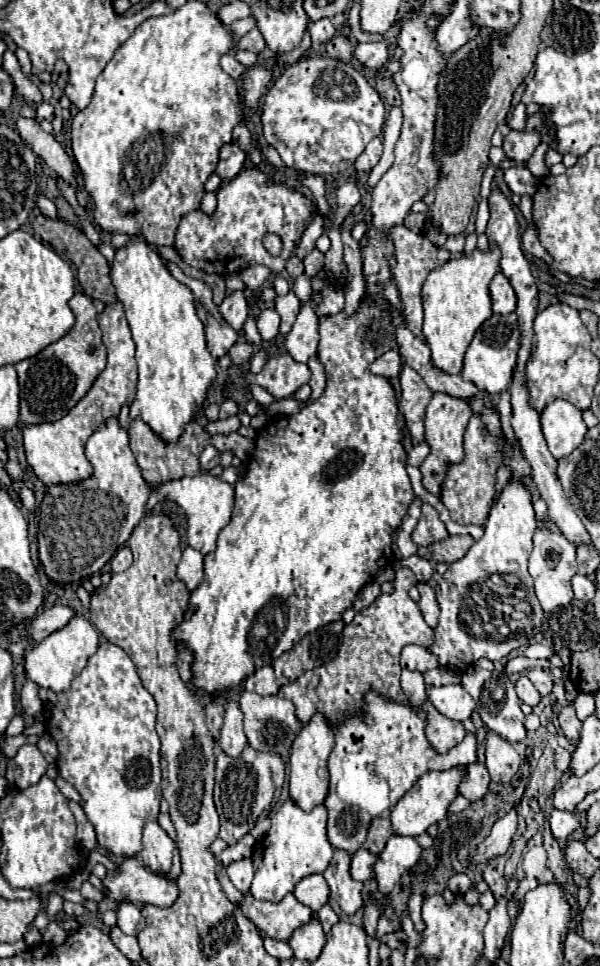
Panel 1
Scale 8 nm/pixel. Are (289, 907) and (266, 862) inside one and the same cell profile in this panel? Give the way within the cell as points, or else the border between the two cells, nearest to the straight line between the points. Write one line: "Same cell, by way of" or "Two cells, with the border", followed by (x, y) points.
Two cells, with the border (248, 893), (256, 898), (256, 900), (273, 903), (278, 903), (289, 893), (294, 893)

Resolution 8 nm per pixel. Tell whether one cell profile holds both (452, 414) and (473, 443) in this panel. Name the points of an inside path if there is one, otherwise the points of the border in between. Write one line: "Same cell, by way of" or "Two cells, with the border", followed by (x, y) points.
Two cells, with the border (439, 497), (442, 484), (448, 475), (450, 466), (452, 464), (459, 464), (464, 460), (463, 437), (473, 415)

